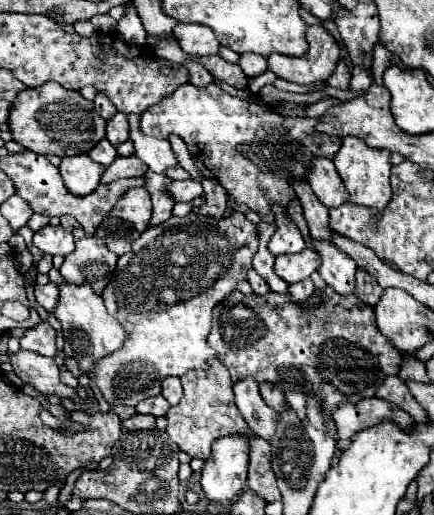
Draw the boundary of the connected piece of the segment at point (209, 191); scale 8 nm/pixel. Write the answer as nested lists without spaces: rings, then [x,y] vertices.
[[[203,177],[203,195],[205,195],[205,205],[193,209],[199,215],[213,215],[213,217],[223,217],[225,207],[227,207],[227,191],[217,179]]]

